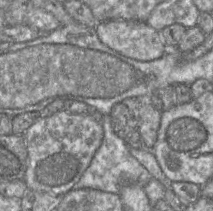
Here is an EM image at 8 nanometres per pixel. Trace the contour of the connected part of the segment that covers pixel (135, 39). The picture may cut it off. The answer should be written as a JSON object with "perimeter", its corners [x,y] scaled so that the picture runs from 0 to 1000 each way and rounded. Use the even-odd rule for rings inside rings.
{"perimeter":[[[507,95],[460,109],[446,147],[484,209],[629,284],[714,289],[775,251],[775,204],[751,152],[671,100]]]}

